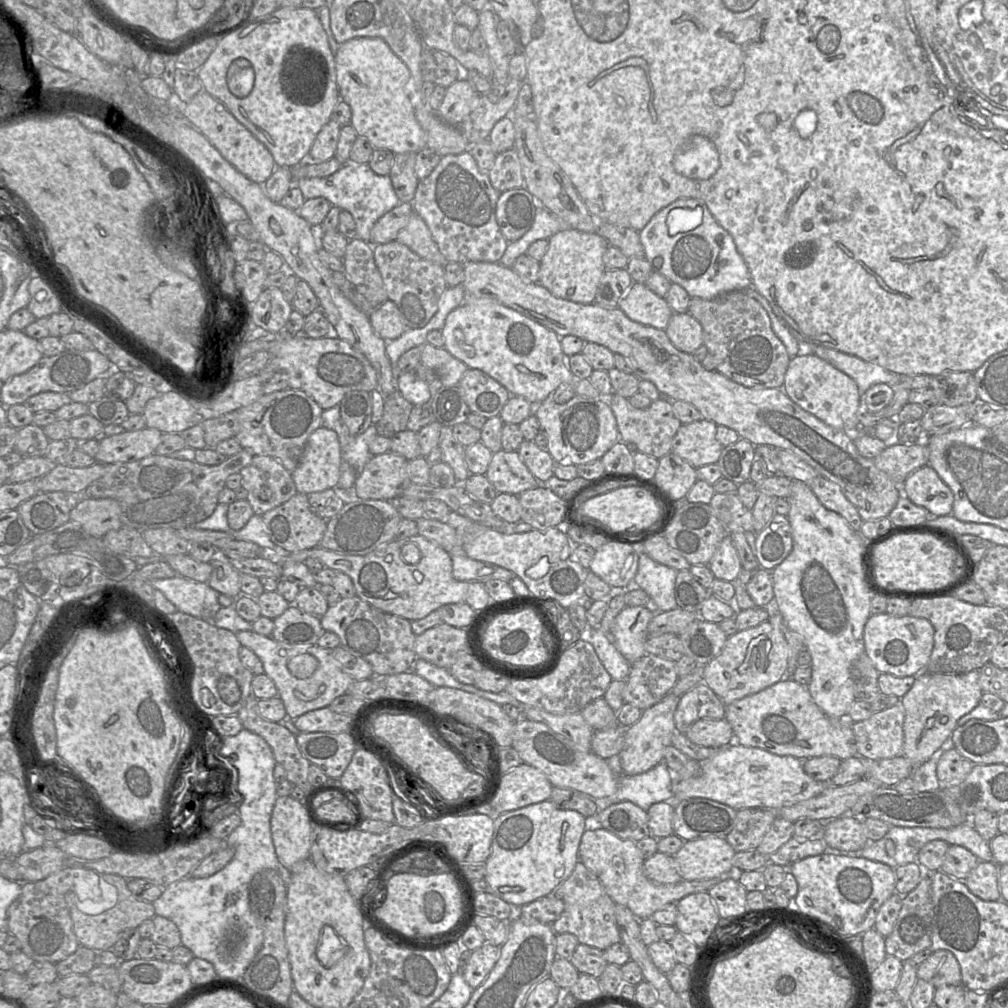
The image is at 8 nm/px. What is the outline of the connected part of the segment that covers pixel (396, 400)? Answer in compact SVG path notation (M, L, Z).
M398 390L384 397L381 419L375 424L377 434L391 438L398 432L407 430L407 422L413 405Z

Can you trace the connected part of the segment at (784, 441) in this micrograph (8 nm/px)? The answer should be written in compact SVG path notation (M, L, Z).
M466 262L463 264L463 269L465 273L462 283L464 287L463 303L494 300L544 325L559 337L574 335L585 342L603 345L613 353L623 355L632 361L634 374L639 379L649 380L655 384L661 393L661 397L666 397L671 401L682 400L692 404L699 410L702 418L735 430L740 438L748 440L754 446L766 444L794 453L810 465L817 472L817 475L837 484L845 497L856 507L862 521L888 517L901 494L903 494L901 486L894 483L886 473L879 470L873 459L865 458L858 453L851 433L829 426L802 409L787 396L783 387L750 388L732 381L717 370L708 371L692 354L677 349L668 338L665 330L631 320L618 306L604 308L594 302L583 304L558 298L540 283L525 281L511 267L505 267L500 263Z

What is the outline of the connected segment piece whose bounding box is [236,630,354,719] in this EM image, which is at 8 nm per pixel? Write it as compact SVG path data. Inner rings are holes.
M246 630L237 632L236 637L241 646L251 649L262 662L264 673L274 682L290 719L328 707L336 697L345 694L354 682L332 657L331 651L318 645L287 645L271 636Z

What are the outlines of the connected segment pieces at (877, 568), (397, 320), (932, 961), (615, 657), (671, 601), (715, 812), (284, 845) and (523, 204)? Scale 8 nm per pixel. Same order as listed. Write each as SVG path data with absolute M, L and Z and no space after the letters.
M902 534L882 543L872 552L872 582L883 590L909 592L939 588L954 579L954 567L962 560L954 551L929 534Z
M387 299L368 315L373 330L383 340L396 339L407 329L393 301Z
M948 950L933 951L917 966L917 978L935 987L962 985L960 965L954 954Z
M590 628L580 632L580 639L592 644L603 666L613 680L626 680L630 672L631 664L620 653L610 635L603 633L598 628Z
M640 551L632 585L643 589L650 596L655 611L672 610L678 607L675 600L677 572L678 570L663 565Z
M688 798L674 803L674 834L683 841L724 838L735 826L733 808L707 798Z
M291 796L276 798L270 830L277 859L284 868L310 859L312 829L300 802Z
M524 186L500 194L496 204L496 220L501 234L509 243L529 230L537 205L534 196Z

